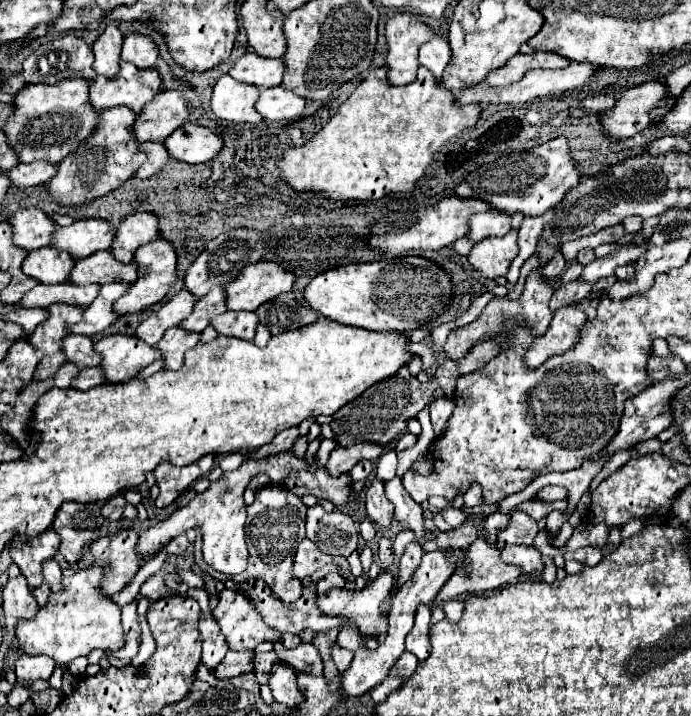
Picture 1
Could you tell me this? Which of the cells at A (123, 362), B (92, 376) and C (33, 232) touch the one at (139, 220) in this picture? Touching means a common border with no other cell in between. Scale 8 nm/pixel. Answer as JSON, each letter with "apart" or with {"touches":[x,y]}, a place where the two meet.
{"A":"apart","B":"apart","C":"apart"}

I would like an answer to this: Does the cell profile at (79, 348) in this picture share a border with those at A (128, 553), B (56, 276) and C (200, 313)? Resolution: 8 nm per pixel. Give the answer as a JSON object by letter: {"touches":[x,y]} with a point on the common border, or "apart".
{"A":"apart","B":"apart","C":"apart"}

